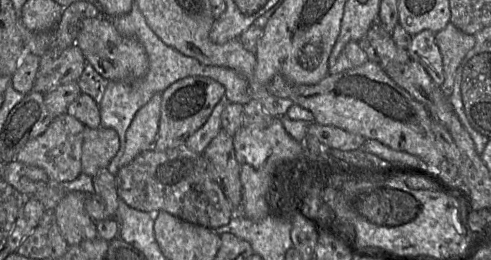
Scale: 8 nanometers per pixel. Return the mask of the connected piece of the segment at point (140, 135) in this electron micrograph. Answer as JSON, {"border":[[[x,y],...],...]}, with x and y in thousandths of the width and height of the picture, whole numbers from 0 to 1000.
{"border":[[[330,358],[314,362],[275,442],[257,508],[257,565],[244,612],[244,646],[312,565],[324,496],[328,385]]]}

